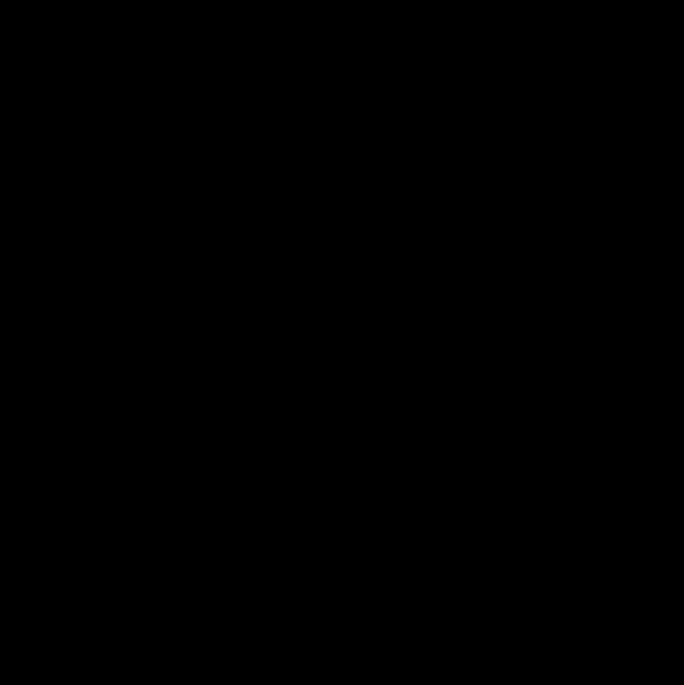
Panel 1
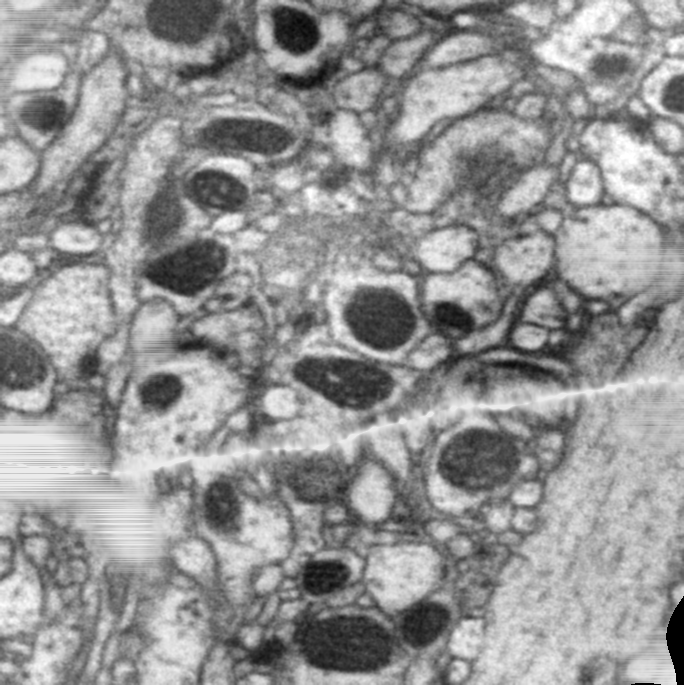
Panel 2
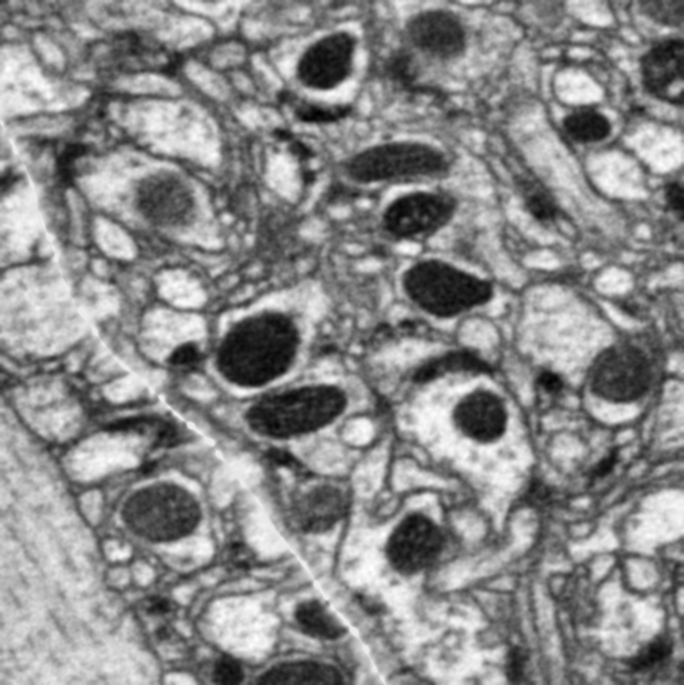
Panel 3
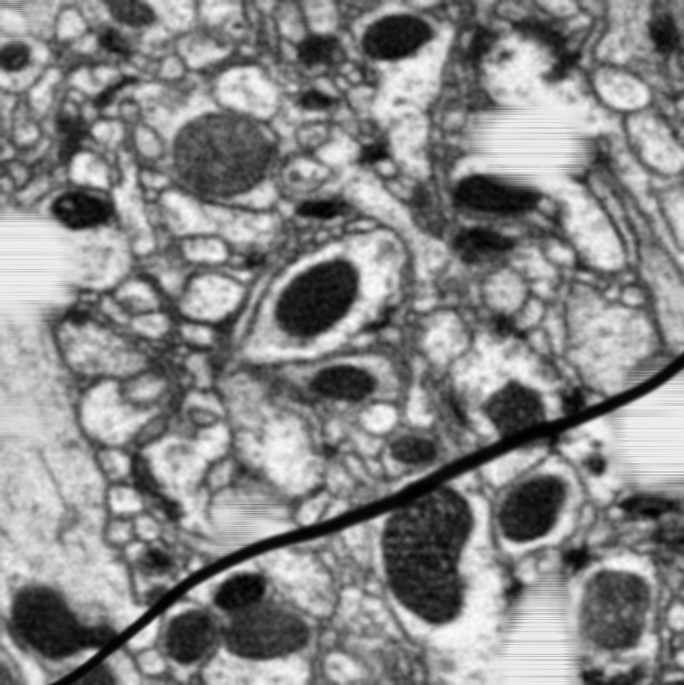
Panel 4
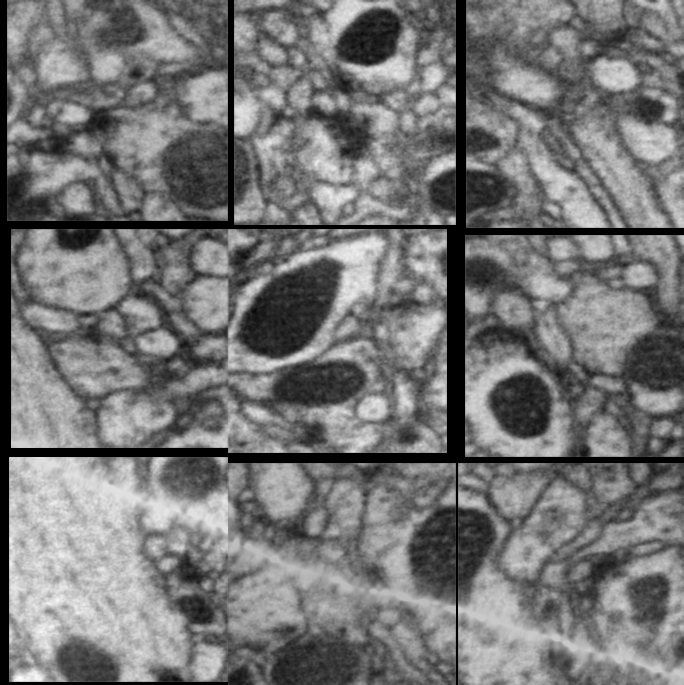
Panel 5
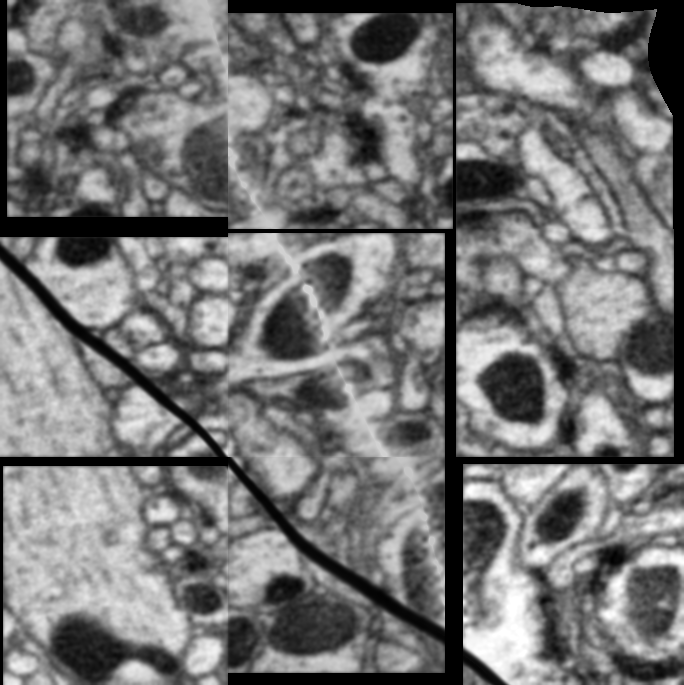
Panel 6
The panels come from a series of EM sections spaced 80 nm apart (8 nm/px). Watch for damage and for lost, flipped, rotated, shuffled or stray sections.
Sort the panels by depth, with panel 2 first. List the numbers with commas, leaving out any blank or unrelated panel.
2, 3, 5, 6, 4

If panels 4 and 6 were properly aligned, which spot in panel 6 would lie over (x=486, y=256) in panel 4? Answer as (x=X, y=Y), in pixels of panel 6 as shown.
(x=478, y=237)

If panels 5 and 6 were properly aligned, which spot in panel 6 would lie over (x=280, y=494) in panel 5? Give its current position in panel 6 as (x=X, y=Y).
(x=280, y=476)

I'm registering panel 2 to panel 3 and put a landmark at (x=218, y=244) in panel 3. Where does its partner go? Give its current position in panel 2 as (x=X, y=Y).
(x=413, y=207)

